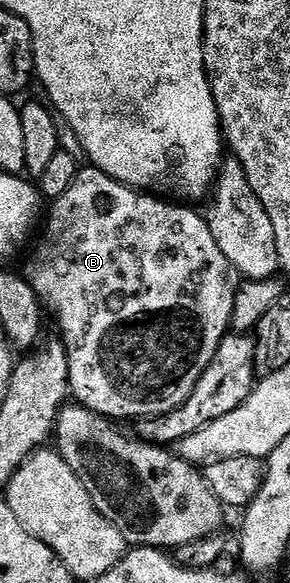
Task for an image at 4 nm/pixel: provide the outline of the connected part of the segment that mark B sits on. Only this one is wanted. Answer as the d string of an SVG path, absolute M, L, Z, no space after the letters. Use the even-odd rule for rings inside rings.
M81 169L74 184L70 184L69 190L51 203L52 211L49 214L47 211L46 221L43 223L44 235L41 236L40 243L37 244L36 251L28 262L28 267L23 267L22 270L30 288L34 288L47 313L51 317L52 314L56 317L56 322L64 333L62 341L68 353L68 385L71 397L87 410L93 410L95 414L102 414L105 418L113 420L158 418L161 414L177 410L188 399L190 392L194 392L198 380L206 372L210 360L214 360L232 324L234 296L238 282L234 277L230 260L222 256L222 248L218 248L218 240L214 240L214 232L210 232L207 217L203 213L195 214L192 211L195 209L191 205L181 204L176 200L163 202L160 198L163 197L126 186L98 169Z

